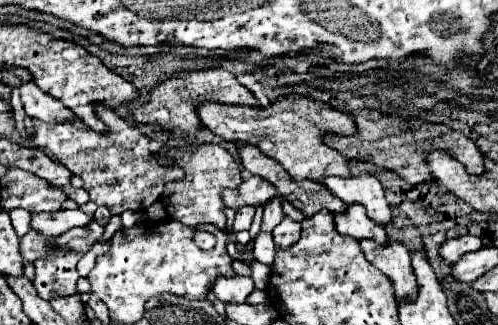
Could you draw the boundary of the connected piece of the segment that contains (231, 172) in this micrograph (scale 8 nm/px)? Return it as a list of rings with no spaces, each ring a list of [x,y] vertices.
[[[200,145],[200,147],[182,147],[182,149],[174,147],[168,151],[182,153],[182,159],[186,159],[186,165],[184,165],[186,177],[182,181],[168,183],[162,193],[162,201],[166,205],[168,215],[188,227],[212,223],[218,229],[226,231],[226,213],[224,213],[224,203],[220,195],[226,187],[236,189],[242,183],[240,167],[234,161],[234,157],[220,145]]]

